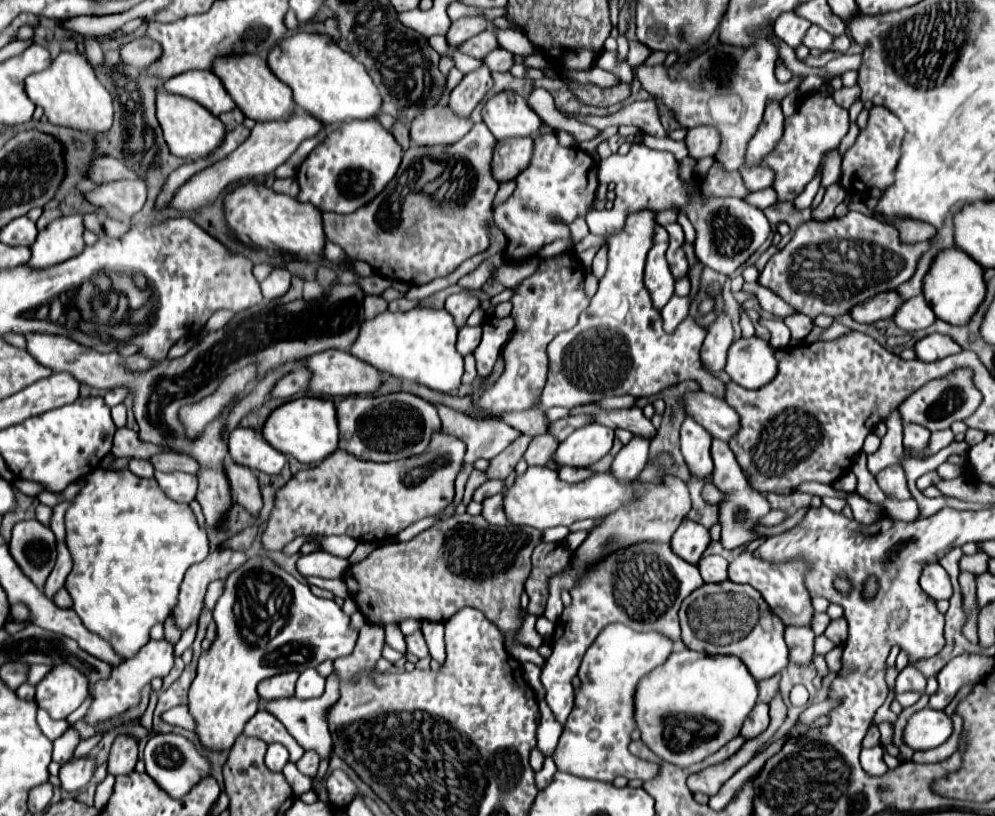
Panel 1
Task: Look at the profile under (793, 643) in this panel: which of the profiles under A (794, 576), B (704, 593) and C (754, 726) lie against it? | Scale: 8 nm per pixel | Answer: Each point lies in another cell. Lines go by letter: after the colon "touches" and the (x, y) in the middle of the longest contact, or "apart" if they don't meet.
A: touches (798, 626)
B: touches (786, 645)
C: apart

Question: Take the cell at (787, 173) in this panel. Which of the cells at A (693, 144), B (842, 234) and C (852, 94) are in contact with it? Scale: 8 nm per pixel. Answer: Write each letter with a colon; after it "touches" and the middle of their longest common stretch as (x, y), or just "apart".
A: apart
B: apart
C: touches (838, 103)

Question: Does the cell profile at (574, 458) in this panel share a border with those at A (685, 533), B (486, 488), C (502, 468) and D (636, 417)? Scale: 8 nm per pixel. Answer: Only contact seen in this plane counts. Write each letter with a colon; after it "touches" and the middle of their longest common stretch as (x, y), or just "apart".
A: apart
B: apart
C: apart
D: touches (604, 425)

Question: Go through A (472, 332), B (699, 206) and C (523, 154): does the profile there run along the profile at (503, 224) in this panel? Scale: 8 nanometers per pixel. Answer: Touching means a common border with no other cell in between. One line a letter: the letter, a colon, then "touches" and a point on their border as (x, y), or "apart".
A: apart
B: touches (596, 172)
C: touches (529, 161)

